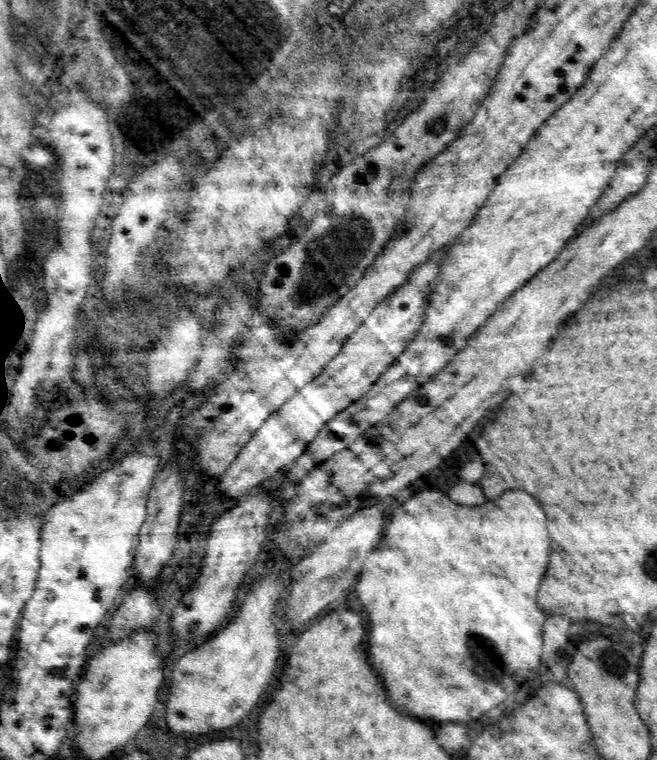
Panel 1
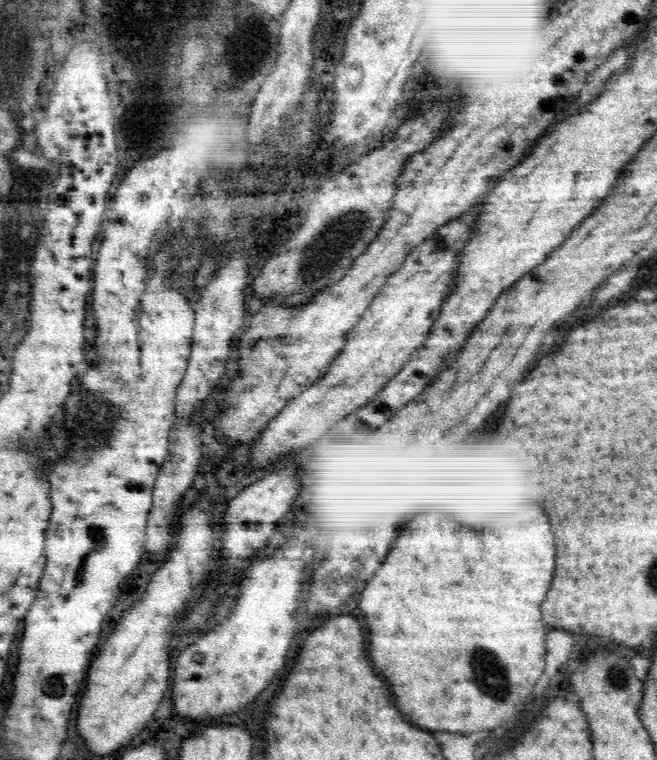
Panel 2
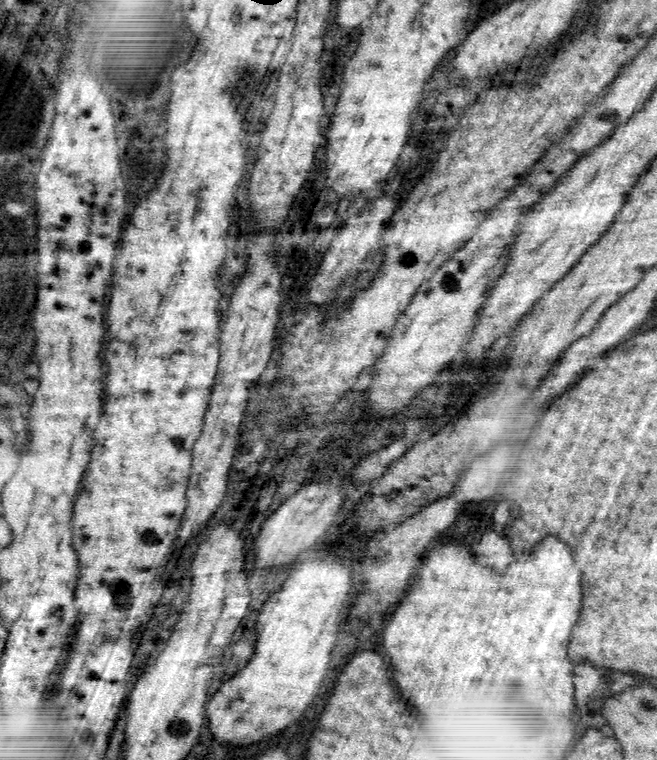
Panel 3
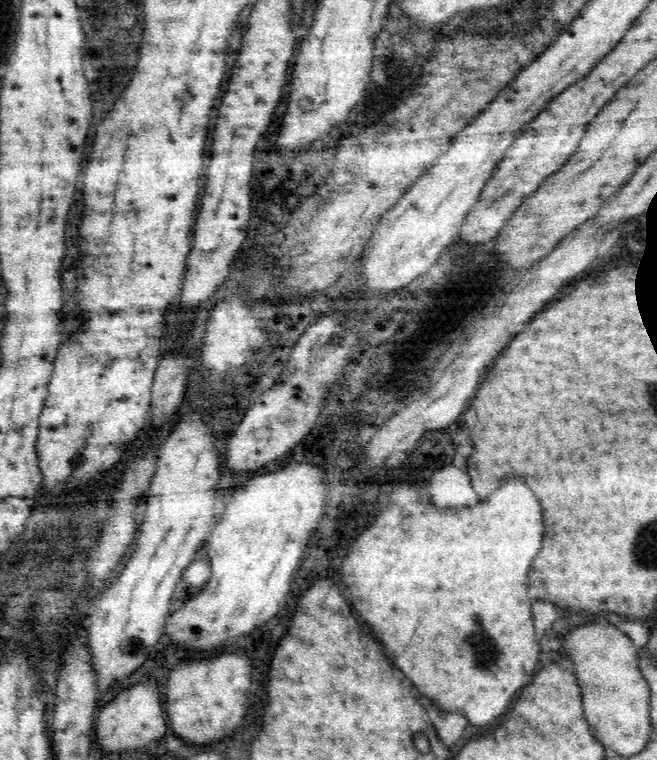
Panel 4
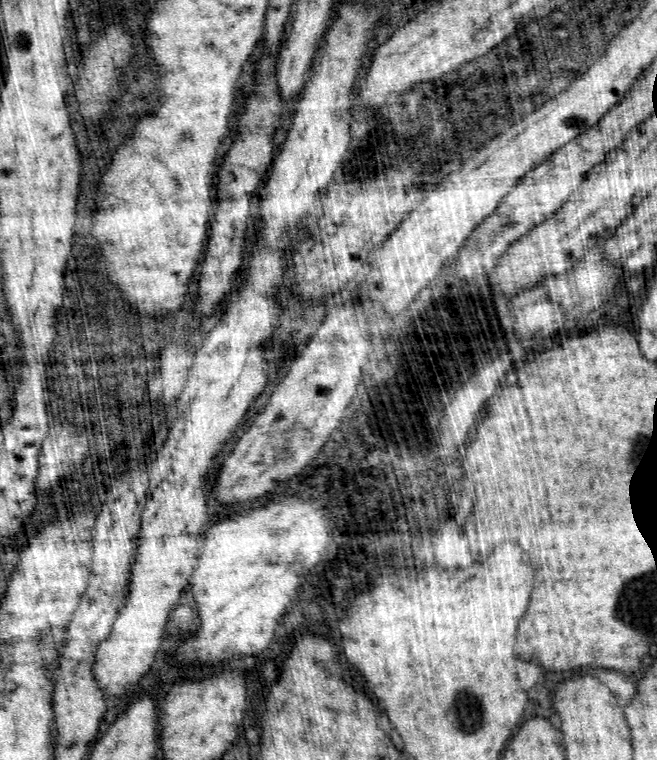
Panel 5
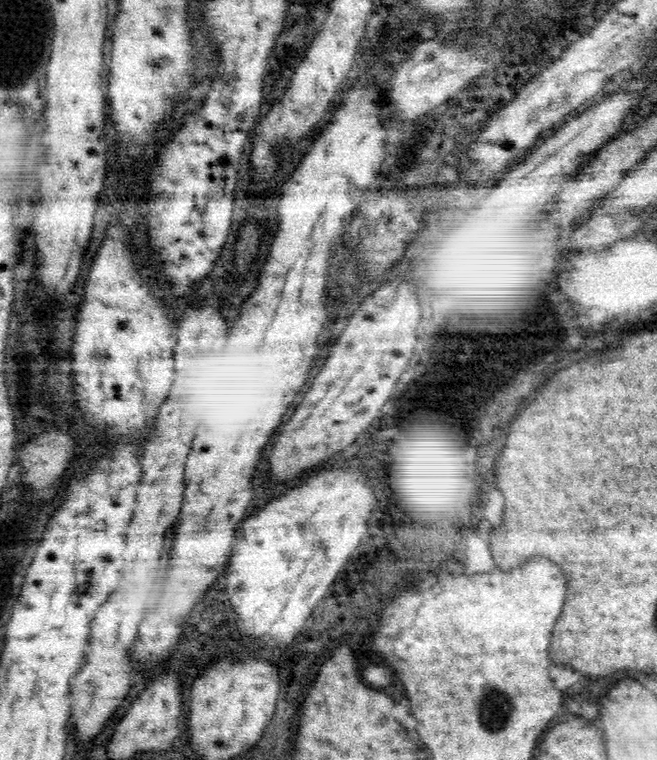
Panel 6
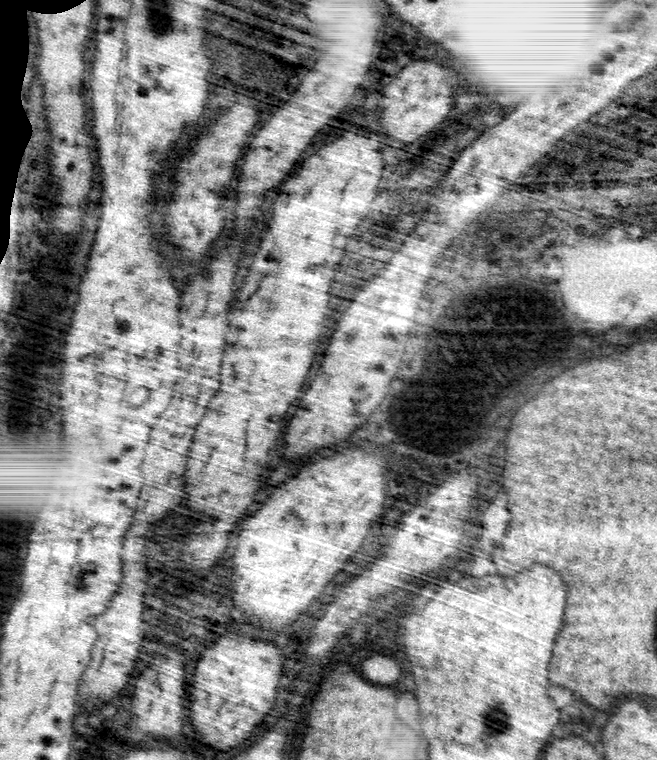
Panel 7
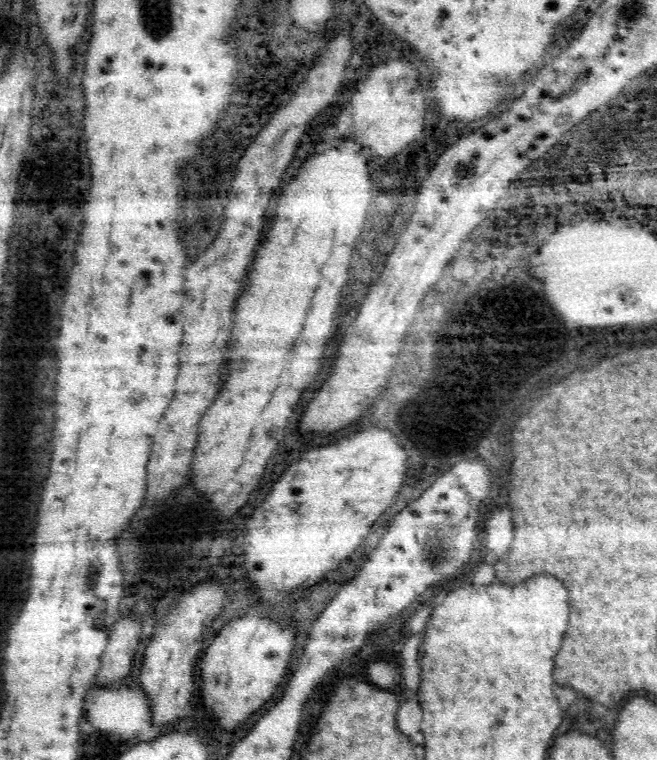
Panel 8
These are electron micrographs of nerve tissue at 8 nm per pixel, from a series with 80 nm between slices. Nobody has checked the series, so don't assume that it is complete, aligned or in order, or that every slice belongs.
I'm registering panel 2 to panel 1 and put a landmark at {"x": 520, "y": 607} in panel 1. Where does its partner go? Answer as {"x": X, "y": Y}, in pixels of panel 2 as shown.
{"x": 522, "y": 614}

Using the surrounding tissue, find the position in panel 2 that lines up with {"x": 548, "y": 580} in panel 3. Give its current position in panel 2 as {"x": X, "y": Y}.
{"x": 524, "y": 554}

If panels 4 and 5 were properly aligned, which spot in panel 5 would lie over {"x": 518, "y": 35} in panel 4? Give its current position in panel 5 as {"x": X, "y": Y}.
{"x": 513, "y": 83}

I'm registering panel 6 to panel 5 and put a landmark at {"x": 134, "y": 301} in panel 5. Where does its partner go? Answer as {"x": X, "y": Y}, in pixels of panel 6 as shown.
{"x": 157, "y": 299}

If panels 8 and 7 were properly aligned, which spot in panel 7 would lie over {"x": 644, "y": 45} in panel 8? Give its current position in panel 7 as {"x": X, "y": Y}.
{"x": 648, "y": 55}

